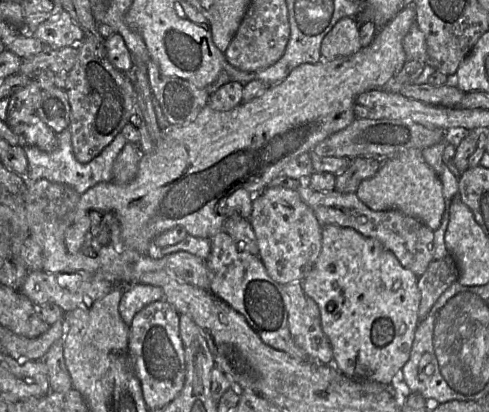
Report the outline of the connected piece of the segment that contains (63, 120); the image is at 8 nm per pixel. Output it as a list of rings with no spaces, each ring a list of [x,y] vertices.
[[[57,87],[41,90],[35,115],[56,134],[66,129],[70,123],[70,106],[64,90]]]

